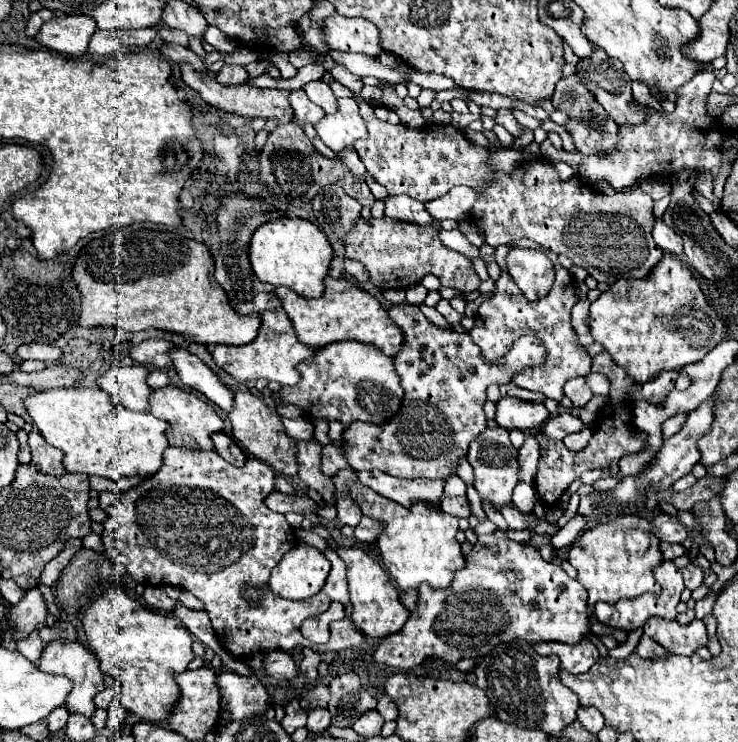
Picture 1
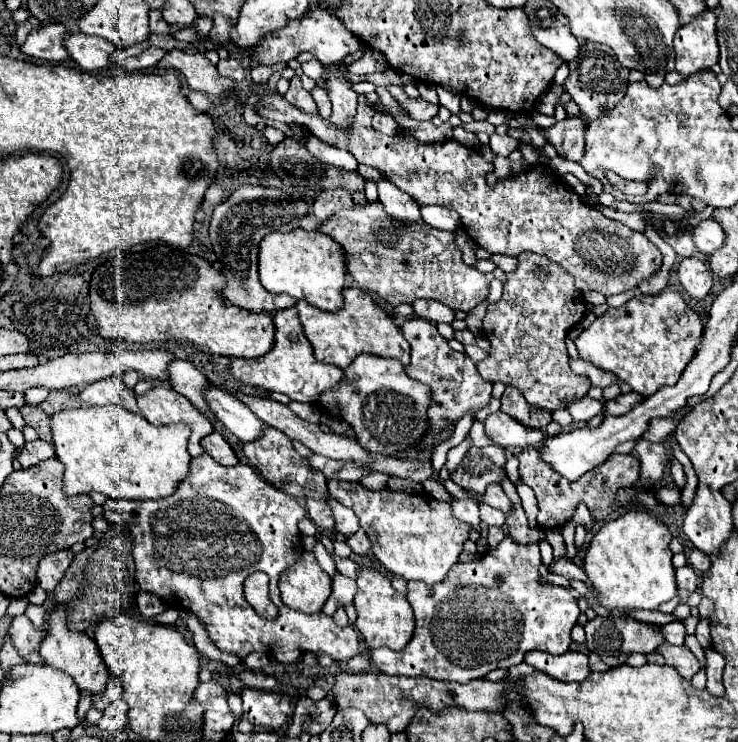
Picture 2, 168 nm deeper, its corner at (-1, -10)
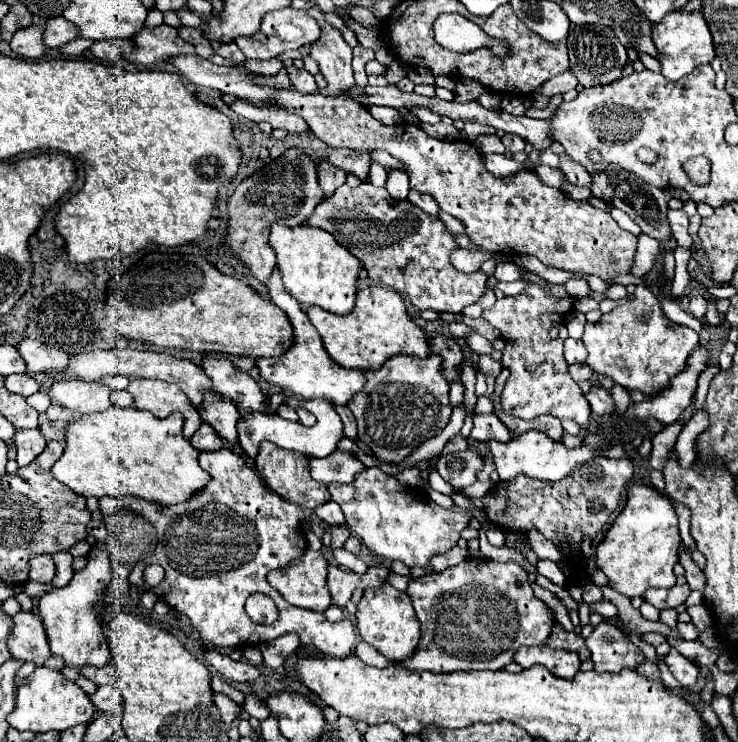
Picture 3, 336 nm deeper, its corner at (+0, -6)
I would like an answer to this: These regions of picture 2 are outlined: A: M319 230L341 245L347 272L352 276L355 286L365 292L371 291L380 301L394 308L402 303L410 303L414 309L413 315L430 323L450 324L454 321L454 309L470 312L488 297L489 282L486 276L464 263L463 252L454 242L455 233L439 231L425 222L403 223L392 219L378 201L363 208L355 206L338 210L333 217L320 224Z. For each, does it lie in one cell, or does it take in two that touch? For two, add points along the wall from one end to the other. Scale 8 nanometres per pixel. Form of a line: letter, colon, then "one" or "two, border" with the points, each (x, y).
A: two, border (411, 304), (418, 298), (429, 298), (439, 300), (453, 309)

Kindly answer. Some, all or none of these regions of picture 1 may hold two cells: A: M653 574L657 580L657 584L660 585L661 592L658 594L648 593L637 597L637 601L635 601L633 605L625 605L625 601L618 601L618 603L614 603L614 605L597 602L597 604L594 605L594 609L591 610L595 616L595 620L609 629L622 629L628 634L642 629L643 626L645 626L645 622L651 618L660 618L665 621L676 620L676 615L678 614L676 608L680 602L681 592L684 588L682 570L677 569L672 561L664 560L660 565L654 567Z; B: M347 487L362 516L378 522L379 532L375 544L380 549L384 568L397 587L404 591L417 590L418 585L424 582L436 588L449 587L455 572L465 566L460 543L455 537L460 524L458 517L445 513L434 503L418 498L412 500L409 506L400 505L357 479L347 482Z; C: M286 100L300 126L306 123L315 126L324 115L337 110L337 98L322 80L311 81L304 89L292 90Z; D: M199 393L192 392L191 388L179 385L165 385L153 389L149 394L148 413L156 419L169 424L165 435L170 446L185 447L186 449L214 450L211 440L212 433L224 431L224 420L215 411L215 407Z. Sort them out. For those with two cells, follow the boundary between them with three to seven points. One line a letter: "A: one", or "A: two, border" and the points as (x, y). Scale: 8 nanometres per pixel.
A: one
B: one
C: two, border (304, 89), (306, 96), (318, 104), (325, 114)
D: one

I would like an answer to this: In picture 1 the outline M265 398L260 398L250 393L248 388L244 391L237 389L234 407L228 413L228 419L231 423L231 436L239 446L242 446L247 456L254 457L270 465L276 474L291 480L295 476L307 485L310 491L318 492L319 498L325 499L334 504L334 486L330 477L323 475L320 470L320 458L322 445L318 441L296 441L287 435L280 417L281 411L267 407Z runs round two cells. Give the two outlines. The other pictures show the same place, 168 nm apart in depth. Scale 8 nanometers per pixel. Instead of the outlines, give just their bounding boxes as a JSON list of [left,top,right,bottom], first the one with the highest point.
[[228,388,298,480],[296,441,334,504]]

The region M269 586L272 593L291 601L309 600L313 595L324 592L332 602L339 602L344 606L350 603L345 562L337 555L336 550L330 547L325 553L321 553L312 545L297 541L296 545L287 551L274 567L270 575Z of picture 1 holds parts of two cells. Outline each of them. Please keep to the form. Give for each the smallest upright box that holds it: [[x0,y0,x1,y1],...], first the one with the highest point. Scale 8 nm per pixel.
[[271,541,331,601],[322,547,350,606]]

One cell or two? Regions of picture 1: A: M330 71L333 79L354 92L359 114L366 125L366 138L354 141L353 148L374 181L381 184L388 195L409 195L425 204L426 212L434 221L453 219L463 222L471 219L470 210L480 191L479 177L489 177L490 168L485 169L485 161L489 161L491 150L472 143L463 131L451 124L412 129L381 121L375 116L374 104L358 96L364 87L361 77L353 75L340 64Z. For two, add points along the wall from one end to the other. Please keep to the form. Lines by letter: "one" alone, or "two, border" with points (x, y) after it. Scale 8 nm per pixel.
A: two, border (478, 189), (466, 185), (456, 185), (437, 198), (423, 203)

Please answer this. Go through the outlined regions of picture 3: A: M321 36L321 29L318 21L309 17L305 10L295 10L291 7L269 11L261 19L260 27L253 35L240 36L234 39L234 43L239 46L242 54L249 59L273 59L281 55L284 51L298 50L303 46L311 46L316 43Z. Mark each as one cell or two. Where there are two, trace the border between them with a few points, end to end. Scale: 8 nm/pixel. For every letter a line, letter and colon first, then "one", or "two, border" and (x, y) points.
A: one

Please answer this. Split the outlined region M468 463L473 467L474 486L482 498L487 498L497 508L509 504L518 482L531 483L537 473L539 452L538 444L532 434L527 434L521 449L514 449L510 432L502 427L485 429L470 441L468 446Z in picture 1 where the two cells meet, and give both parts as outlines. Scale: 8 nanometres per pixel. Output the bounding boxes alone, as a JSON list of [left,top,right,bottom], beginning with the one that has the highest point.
[[466,427,519,508],[518,434,539,482]]

